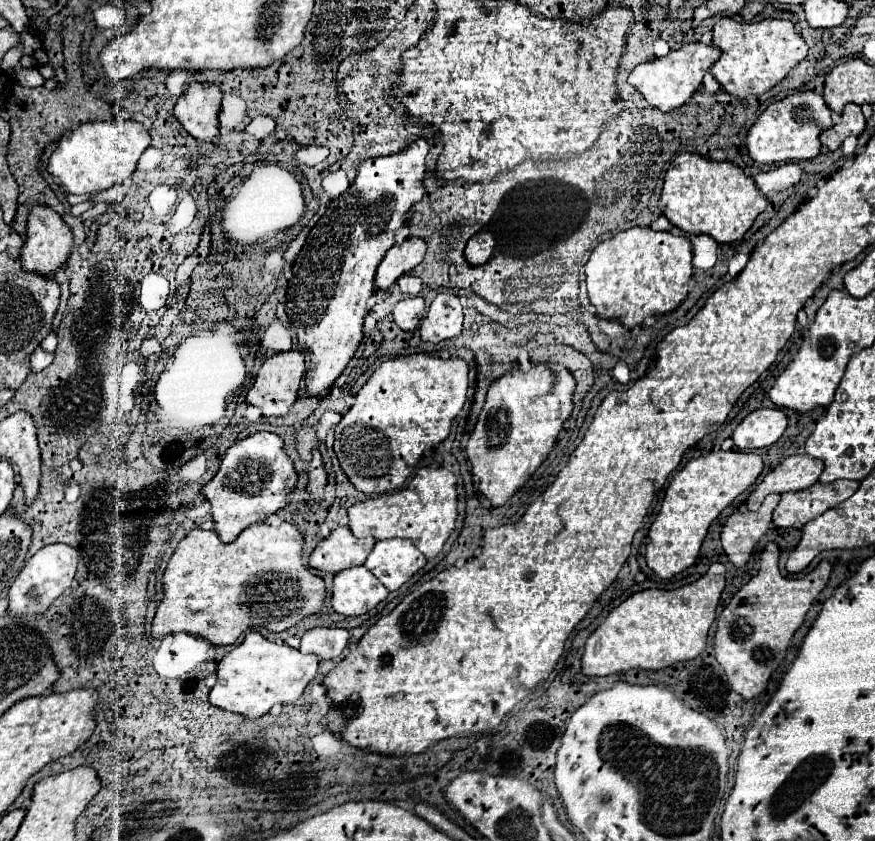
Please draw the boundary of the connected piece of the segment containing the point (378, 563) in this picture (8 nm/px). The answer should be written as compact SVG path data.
M402 538L380 540L366 560L366 568L388 588L398 590L406 584L420 568L424 568L424 554Z

